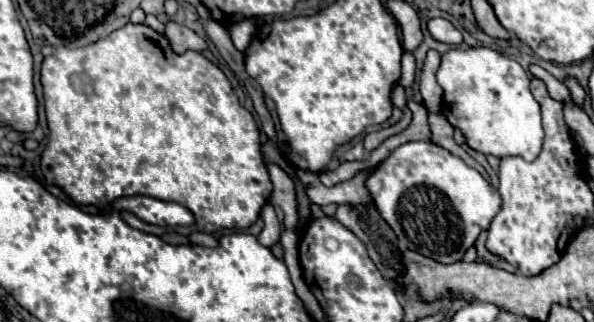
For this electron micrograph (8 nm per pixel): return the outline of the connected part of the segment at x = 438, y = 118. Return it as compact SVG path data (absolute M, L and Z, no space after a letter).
M430 113L430 129L432 129L432 143L436 143L436 145L440 145L440 147L444 147L444 149L448 149L452 155L456 155L456 157L460 157L466 165L470 165L470 167L474 167L484 179L490 179L488 177L488 173L486 173L486 169L482 167L482 165L478 165L460 145L456 145L454 143L454 139L452 139L452 133L454 133L454 127L446 121L446 117L444 115L434 115L434 113Z

